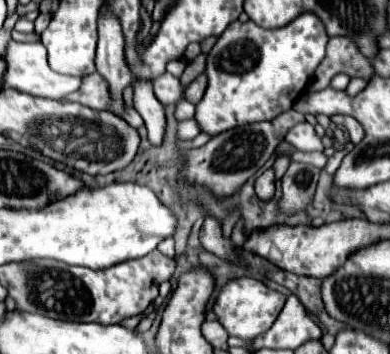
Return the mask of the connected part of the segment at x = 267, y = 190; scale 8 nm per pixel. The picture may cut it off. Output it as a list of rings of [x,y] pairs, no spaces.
[[[269,167],[261,175],[257,175],[255,193],[261,199],[271,199],[275,195],[275,173],[273,173],[273,167]]]

